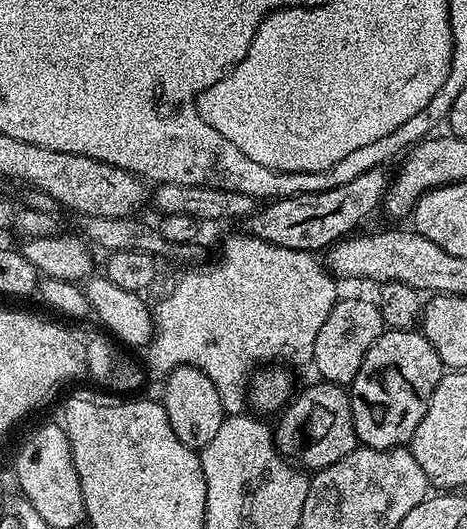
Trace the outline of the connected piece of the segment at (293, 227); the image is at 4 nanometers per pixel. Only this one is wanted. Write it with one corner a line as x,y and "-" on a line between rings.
373,168
352,178
351,182
320,192
298,192
295,196
271,199
259,212
246,220
245,231
265,244
284,246
288,250
317,253
353,233
368,214
378,210
386,190
389,175
382,168

